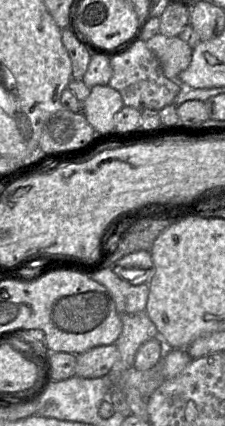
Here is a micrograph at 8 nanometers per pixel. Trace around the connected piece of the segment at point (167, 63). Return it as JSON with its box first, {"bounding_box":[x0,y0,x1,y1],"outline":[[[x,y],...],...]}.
{"bounding_box":[146,34,193,81],"outline":[[[157,34],[146,41],[161,63],[164,75],[178,81],[179,74],[190,64],[193,49],[178,36],[167,37]]]}

